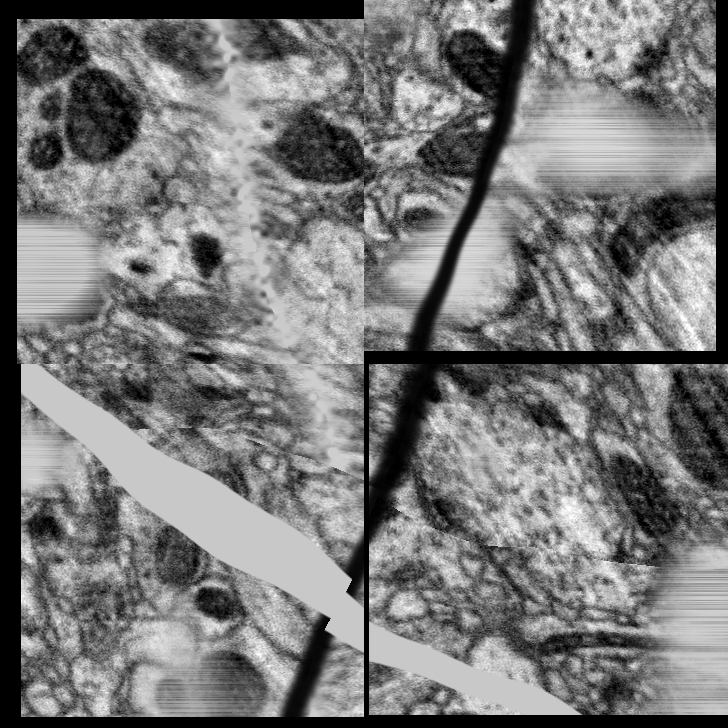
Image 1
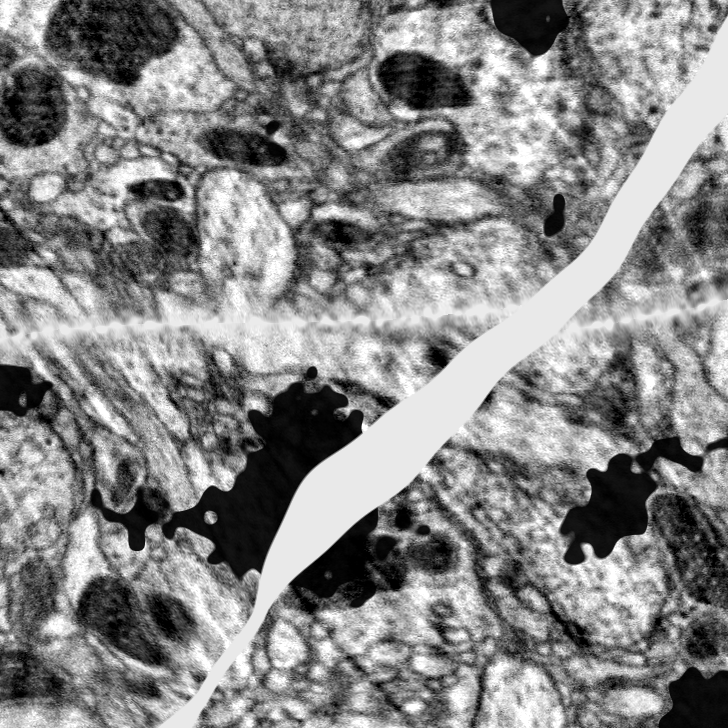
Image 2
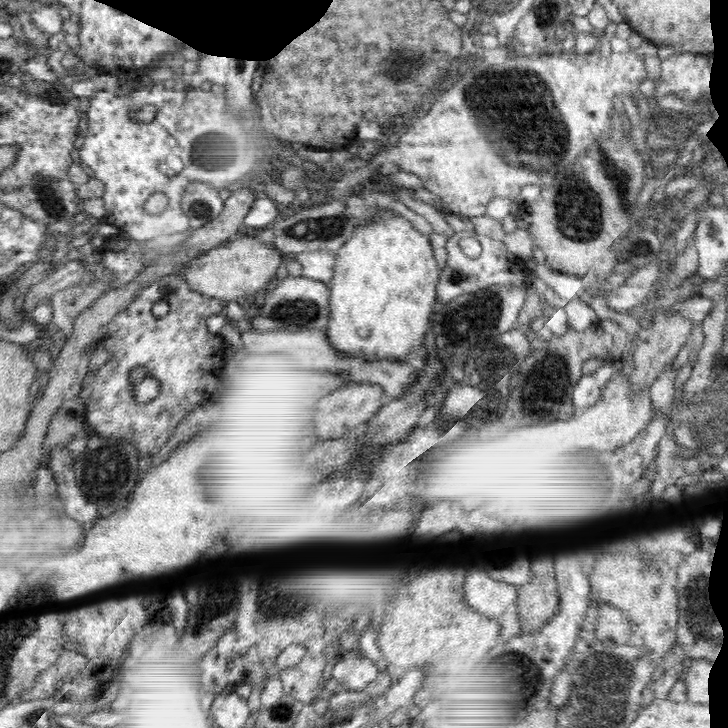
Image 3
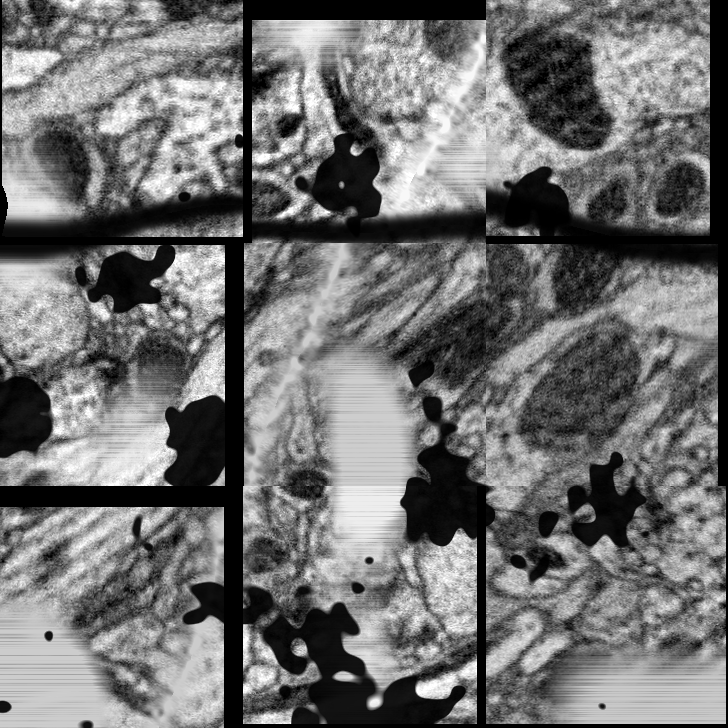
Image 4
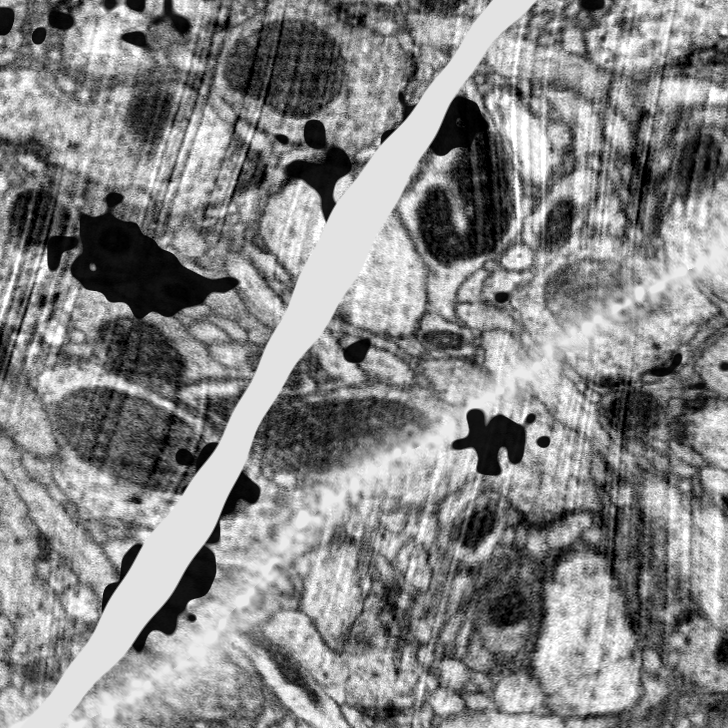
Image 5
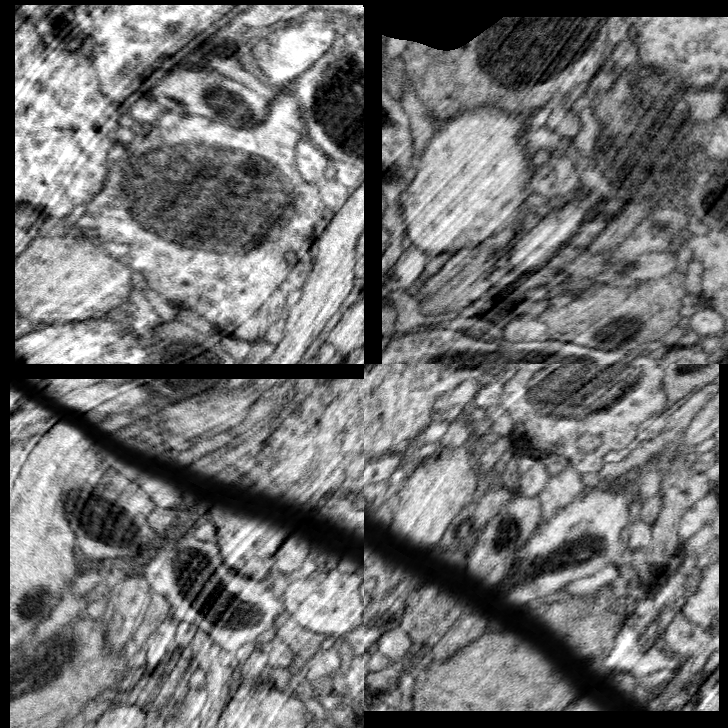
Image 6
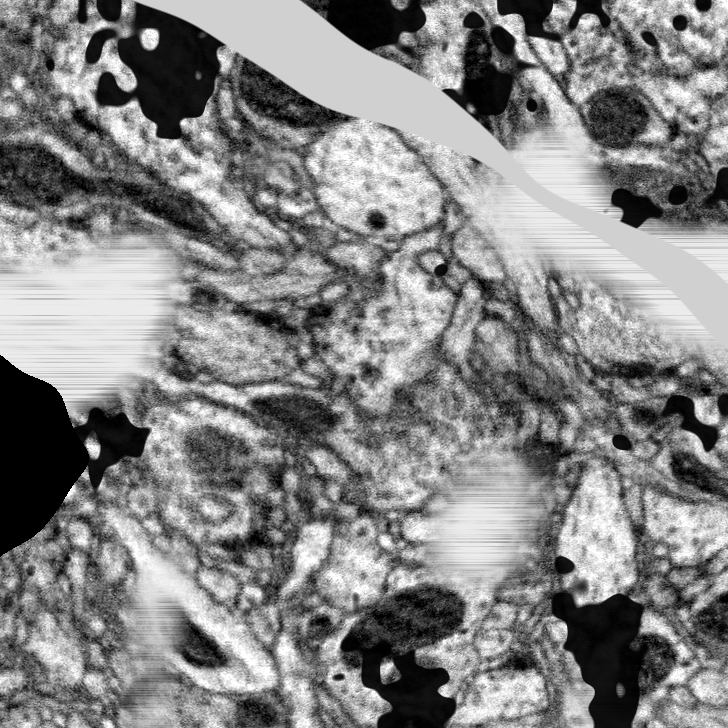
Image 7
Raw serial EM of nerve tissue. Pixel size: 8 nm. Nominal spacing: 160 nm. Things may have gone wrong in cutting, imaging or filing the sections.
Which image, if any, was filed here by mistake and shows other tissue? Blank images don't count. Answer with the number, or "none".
none

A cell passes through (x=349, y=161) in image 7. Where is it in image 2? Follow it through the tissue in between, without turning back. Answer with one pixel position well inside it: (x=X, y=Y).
(x=245, y=257)

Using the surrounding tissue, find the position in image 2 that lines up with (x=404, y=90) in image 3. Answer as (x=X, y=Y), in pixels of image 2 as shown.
(x=217, y=24)

